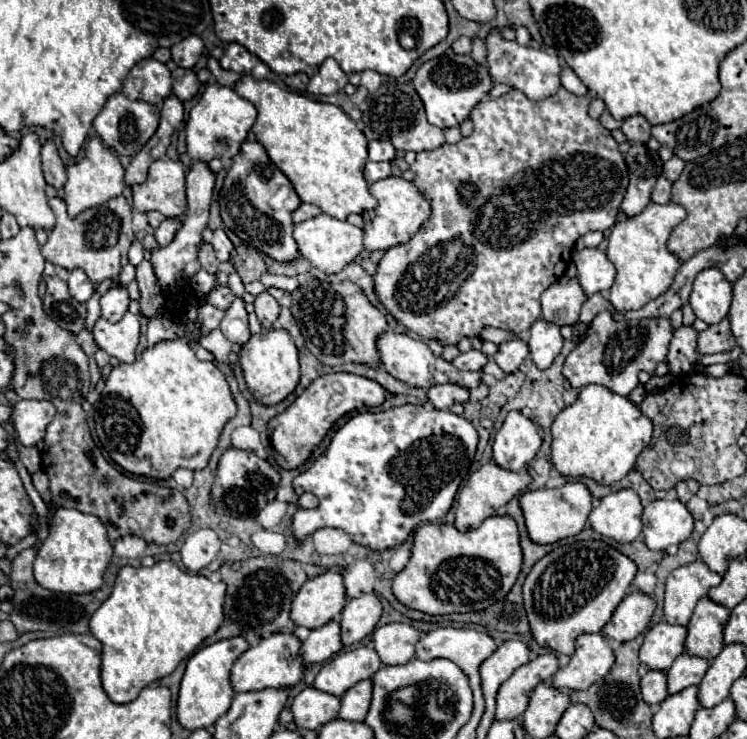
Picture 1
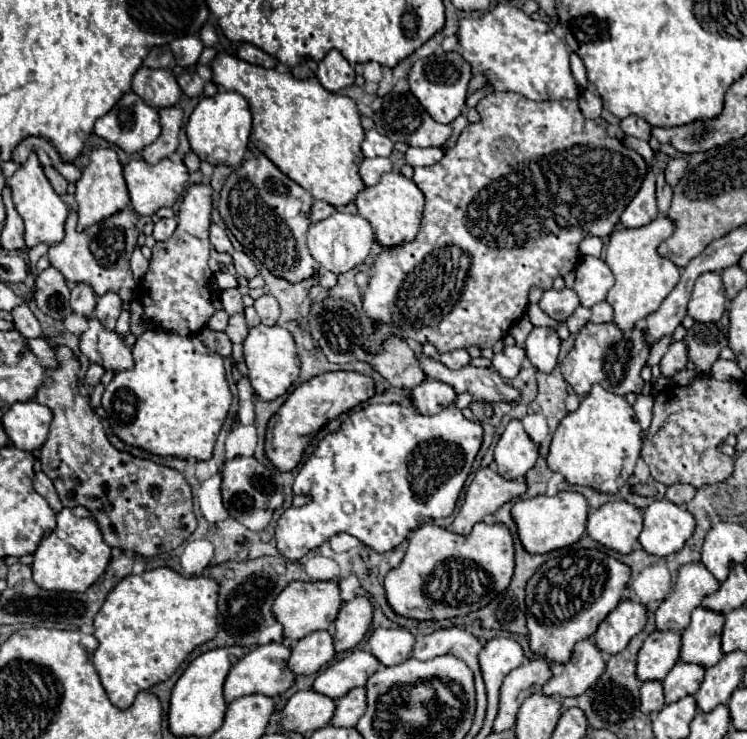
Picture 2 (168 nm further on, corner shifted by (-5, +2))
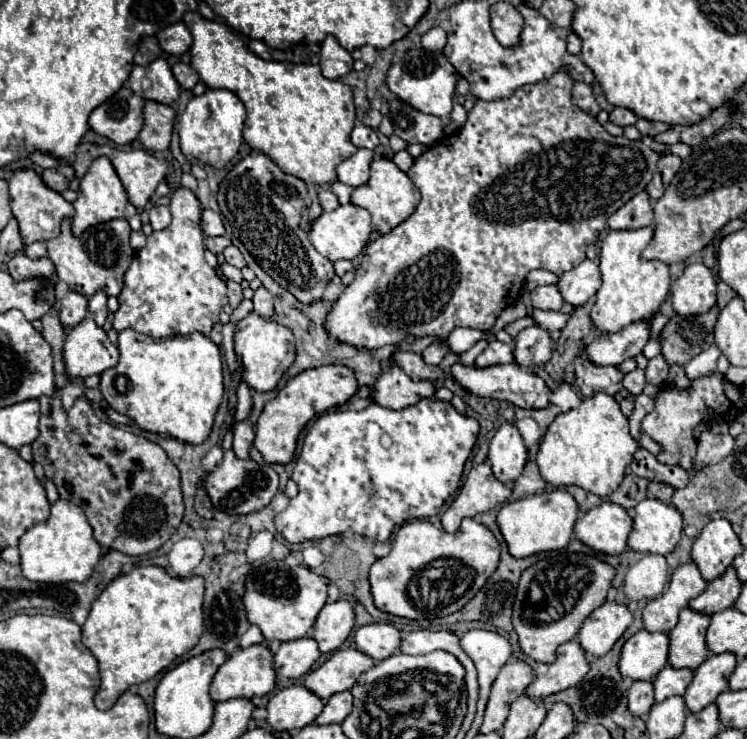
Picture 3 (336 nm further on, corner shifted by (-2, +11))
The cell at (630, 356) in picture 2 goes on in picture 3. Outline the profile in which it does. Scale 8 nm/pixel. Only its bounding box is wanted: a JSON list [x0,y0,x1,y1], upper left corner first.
[575,352,625,396]

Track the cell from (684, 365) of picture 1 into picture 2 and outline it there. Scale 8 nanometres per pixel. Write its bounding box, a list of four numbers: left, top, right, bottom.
[660,341,688,377]

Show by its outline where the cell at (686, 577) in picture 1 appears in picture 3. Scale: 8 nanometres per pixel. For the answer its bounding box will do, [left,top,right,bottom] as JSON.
[643,562,707,632]

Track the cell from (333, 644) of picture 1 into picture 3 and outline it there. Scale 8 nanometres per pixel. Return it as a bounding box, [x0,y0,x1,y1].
[275,636,321,678]

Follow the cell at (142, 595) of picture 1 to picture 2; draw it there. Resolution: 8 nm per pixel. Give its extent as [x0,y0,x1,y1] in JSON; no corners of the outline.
[92,567,218,709]

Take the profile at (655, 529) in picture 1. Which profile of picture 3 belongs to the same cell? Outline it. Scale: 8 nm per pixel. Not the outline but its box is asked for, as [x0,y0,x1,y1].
[627,498,683,554]

